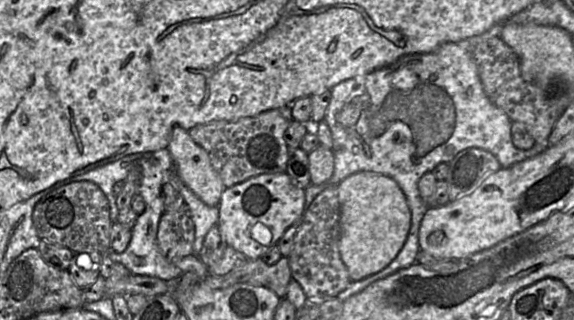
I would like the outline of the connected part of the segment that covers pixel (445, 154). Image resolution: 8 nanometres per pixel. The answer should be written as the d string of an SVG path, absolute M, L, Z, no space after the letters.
M493 29L458 42L443 43L431 52L407 54L388 65L346 79L331 88L331 100L323 119L330 128L333 140L333 174L326 183L320 185L310 183L305 188L305 209L328 185L337 185L356 172L371 171L394 179L405 194L411 211L411 225L407 239L397 256L381 271L360 281L352 281L336 297L338 300L344 302L373 282L407 268L417 261L420 251L419 228L428 209L426 202L420 196L418 181L426 172L432 171L440 163L449 164L459 152L472 147L492 153L502 168L535 157L549 147L548 142L540 142L535 143L529 150L516 148L511 136L512 121L488 99L483 90L472 52L479 43L491 37L500 37L500 33L501 29Z

